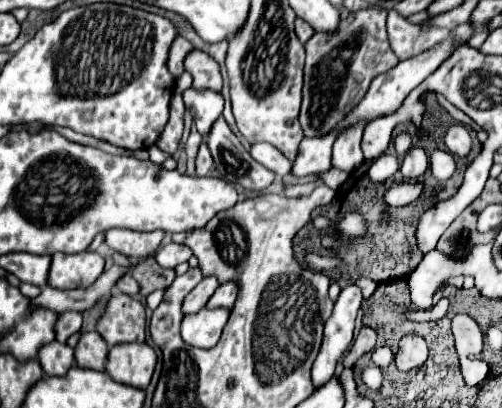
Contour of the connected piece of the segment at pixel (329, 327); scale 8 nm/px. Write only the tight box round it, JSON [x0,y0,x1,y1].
[312,285,362,389]

